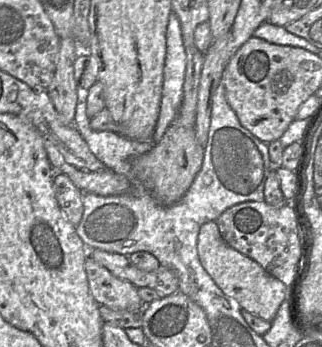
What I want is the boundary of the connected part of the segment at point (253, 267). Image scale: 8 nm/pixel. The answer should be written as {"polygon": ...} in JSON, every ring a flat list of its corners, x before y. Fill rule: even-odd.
{"polygon":[[216,221,201,226,197,250,203,268,227,296,255,316,270,323,274,320,286,298,287,286,266,272,256,261,230,247,223,239]]}

